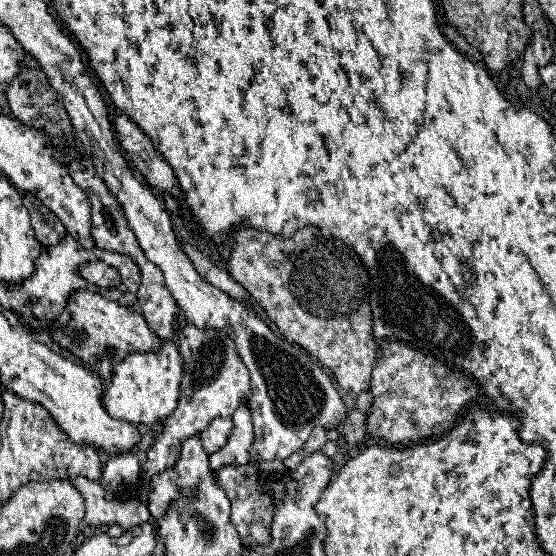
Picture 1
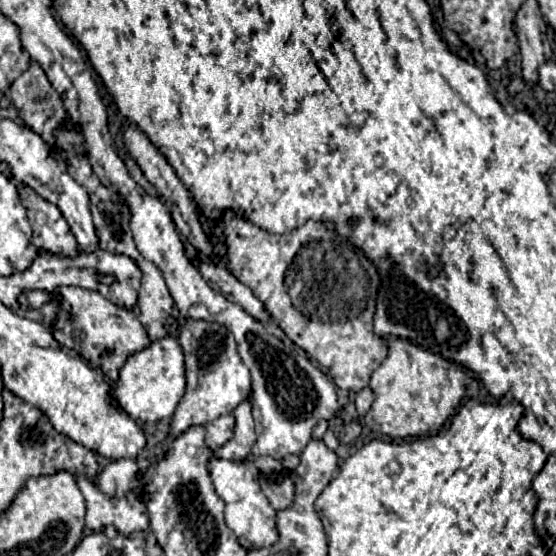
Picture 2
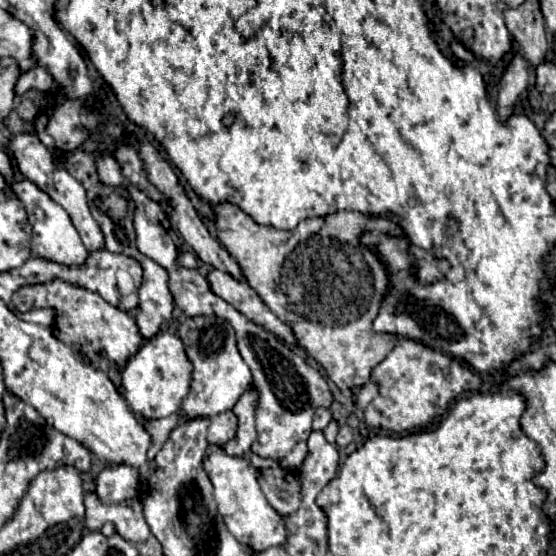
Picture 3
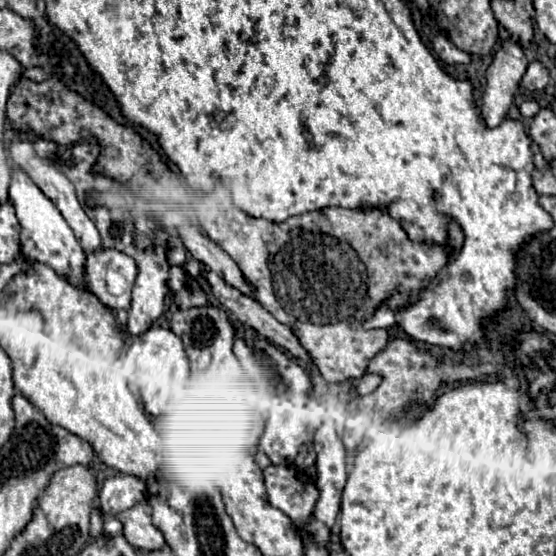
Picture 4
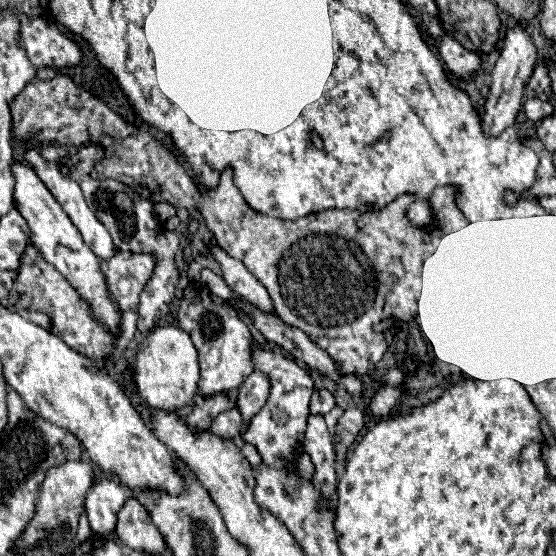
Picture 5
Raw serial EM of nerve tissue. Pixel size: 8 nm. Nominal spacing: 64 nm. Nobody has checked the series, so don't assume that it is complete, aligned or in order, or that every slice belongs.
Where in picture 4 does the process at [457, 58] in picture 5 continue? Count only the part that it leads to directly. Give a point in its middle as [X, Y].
[445, 49]

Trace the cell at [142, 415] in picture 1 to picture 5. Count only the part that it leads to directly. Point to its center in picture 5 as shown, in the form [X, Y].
[167, 374]

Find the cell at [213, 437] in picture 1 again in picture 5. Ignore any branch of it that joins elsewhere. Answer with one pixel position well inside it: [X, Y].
[228, 425]

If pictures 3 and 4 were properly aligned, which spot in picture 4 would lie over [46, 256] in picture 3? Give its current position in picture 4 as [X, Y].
[38, 254]

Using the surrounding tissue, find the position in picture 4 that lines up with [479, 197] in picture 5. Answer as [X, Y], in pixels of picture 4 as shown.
[471, 195]

